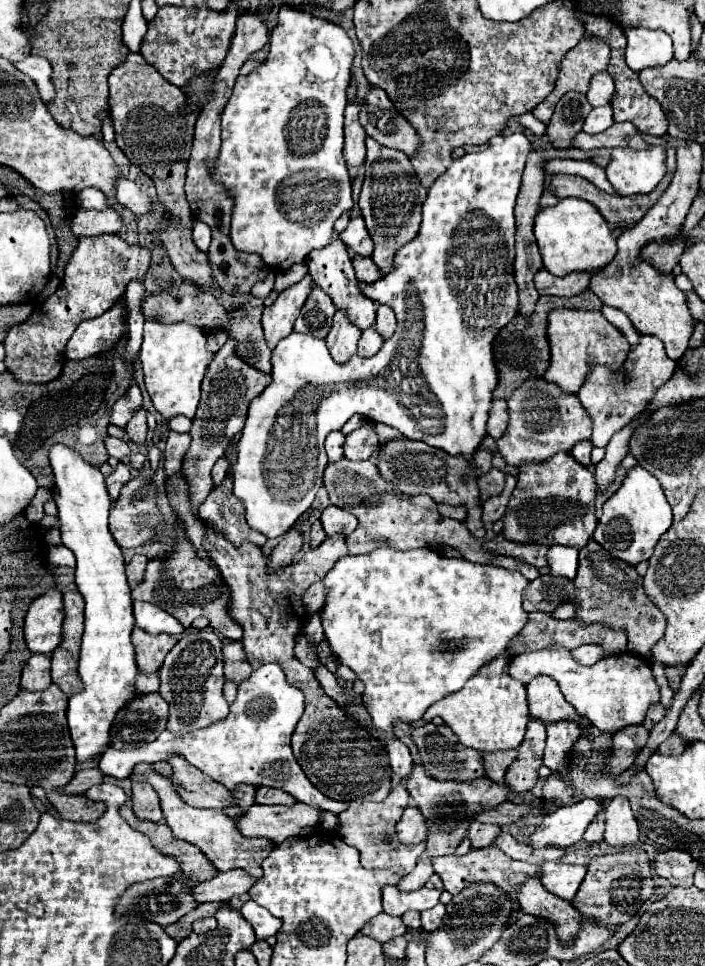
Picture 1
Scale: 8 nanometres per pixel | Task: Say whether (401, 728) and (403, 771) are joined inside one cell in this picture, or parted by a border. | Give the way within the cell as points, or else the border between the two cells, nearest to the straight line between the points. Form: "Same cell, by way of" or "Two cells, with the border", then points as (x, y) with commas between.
Two cells, with the border (397, 738), (399, 738), (399, 740), (401, 740), (401, 742), (403, 742), (403, 744), (407, 746), (407, 748), (409, 748), (414, 763)

